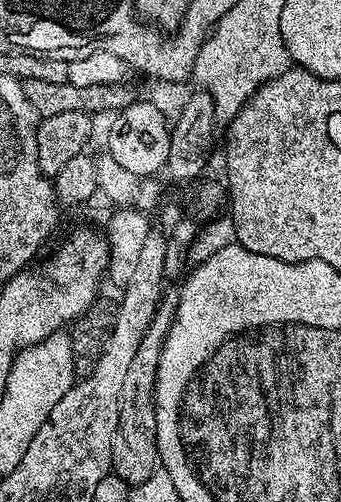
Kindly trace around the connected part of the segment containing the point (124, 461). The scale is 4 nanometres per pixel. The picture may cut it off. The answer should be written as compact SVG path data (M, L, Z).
M163 291L158 308L153 314L152 322L145 330L136 353L132 356L120 390L120 413L115 435L112 438L111 471L122 478L129 486L135 486L148 480L158 468L158 441L156 440L156 416L154 388L156 372L159 370L160 352L164 340L175 320L179 293Z

